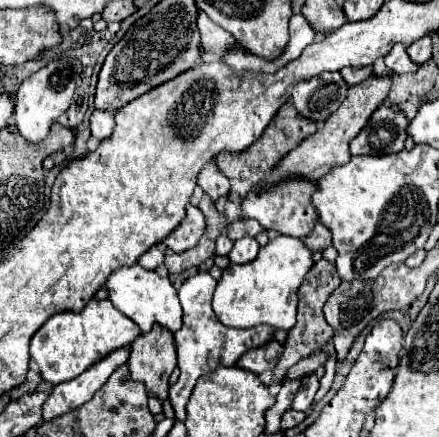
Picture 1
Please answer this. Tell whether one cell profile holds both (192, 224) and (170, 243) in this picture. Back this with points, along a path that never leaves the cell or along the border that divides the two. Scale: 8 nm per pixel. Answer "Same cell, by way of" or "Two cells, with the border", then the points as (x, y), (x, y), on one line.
Same cell, by way of (179, 238), (175, 245)

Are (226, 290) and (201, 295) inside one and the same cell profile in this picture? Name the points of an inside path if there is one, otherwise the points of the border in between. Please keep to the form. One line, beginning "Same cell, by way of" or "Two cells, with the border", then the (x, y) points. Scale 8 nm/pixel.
Two cells, with the border (218, 281), (212, 298), (212, 308), (223, 325), (232, 328), (248, 329), (264, 324), (264, 326), (273, 326), (277, 330)

